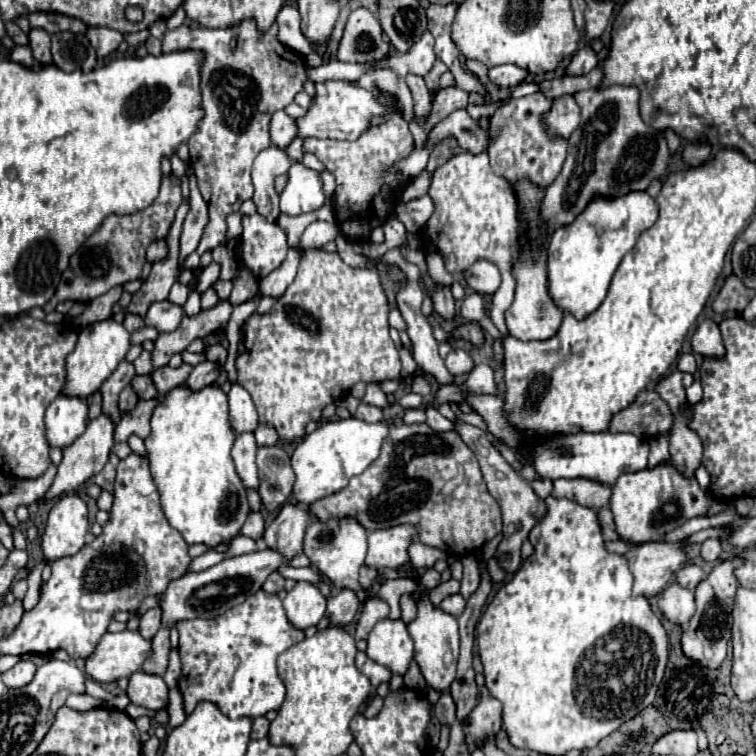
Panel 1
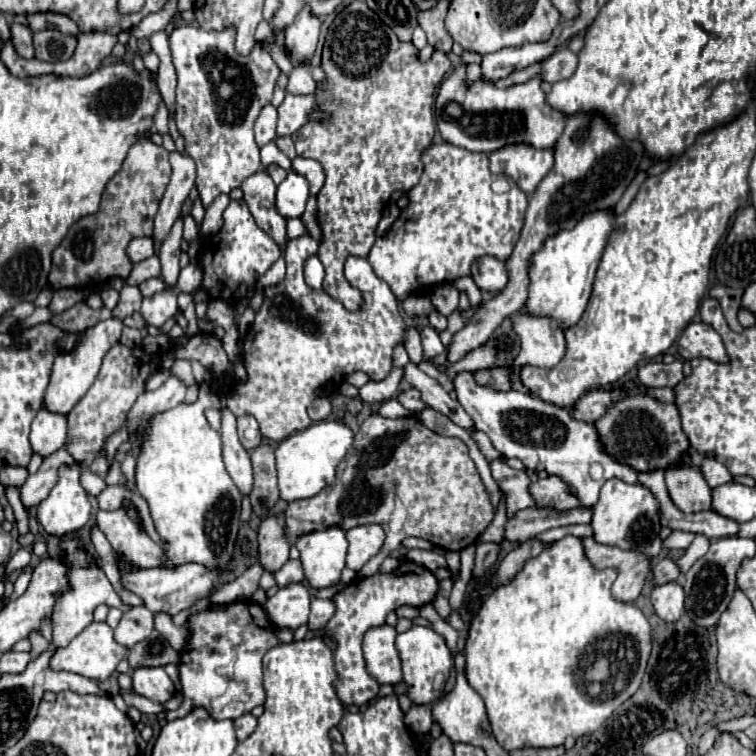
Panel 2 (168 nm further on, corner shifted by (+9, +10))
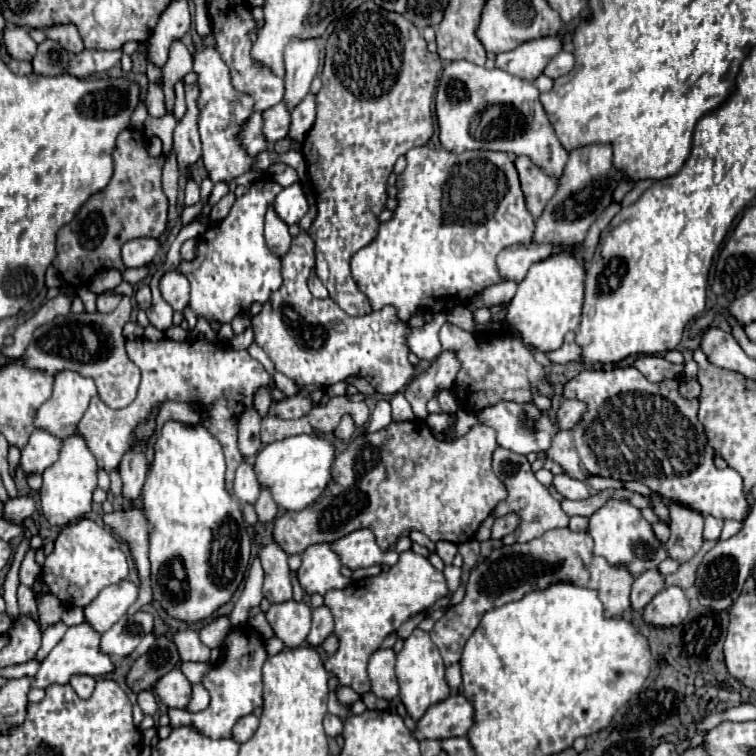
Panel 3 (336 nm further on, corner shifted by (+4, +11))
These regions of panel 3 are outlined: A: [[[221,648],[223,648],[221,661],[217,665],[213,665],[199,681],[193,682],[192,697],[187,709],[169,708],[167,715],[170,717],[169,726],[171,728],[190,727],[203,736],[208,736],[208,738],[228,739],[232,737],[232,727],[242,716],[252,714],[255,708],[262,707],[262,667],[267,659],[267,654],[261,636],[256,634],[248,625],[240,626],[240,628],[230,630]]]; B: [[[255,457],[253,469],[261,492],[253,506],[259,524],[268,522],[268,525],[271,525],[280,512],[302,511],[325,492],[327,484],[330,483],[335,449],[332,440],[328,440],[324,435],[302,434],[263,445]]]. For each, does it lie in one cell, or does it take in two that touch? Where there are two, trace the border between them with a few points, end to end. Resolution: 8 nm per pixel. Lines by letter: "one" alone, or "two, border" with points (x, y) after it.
A: two, border (198, 681), (208, 692), (209, 702), (205, 708), (199, 711), (186, 709)
B: two, border (261, 489), (264, 488), (270, 494), (280, 511)

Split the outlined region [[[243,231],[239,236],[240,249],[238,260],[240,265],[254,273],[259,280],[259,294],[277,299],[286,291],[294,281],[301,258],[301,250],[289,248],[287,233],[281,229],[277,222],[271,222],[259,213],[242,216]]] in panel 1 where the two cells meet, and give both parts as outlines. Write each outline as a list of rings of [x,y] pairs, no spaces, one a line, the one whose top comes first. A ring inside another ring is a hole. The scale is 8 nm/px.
[[[257,212],[242,216],[241,223],[243,231],[239,236],[238,251],[240,265],[254,273],[258,280],[266,278],[287,257],[287,233],[277,222],[271,222]]]
[[[289,248],[287,257],[282,265],[269,273],[266,278],[259,280],[259,294],[277,299],[286,291],[294,281],[301,258],[301,250]]]

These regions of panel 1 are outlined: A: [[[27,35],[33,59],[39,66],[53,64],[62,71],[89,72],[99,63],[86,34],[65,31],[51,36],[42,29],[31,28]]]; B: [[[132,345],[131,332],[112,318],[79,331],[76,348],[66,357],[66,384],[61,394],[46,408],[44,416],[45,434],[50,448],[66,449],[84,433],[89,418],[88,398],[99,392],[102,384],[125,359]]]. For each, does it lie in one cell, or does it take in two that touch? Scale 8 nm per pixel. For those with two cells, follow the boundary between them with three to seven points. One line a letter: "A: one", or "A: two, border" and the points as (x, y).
A: two, border (51, 36), (50, 53), (53, 63)
B: two, border (61, 394), (76, 395), (87, 400)

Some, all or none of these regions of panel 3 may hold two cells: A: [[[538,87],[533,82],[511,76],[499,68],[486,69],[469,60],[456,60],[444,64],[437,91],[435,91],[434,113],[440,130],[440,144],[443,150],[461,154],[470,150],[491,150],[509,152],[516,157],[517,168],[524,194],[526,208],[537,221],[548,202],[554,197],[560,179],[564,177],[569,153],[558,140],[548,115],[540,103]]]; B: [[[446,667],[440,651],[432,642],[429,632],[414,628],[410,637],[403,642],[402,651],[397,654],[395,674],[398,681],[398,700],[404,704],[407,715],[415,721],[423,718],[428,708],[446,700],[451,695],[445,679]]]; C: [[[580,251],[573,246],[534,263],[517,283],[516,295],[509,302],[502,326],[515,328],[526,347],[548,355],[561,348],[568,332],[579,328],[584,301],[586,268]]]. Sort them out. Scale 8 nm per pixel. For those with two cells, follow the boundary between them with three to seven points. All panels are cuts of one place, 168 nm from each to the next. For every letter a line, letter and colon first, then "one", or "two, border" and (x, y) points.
A: two, border (517, 156), (526, 155), (557, 183)
B: one
C: one

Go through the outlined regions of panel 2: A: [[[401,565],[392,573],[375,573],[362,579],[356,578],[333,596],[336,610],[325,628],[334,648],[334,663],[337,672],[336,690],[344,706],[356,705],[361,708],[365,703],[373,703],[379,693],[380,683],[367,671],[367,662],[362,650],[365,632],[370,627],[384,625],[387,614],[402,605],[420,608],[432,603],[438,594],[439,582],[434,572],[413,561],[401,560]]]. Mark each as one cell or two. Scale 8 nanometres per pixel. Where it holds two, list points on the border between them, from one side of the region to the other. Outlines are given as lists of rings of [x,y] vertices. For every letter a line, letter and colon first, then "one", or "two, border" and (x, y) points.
A: one

